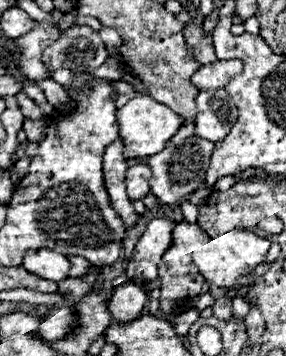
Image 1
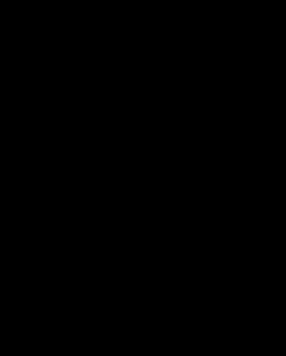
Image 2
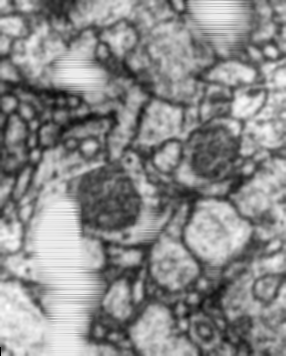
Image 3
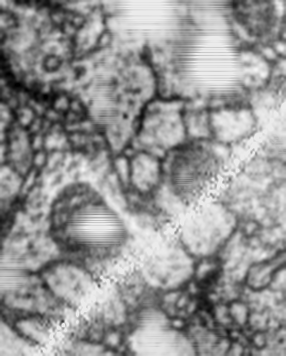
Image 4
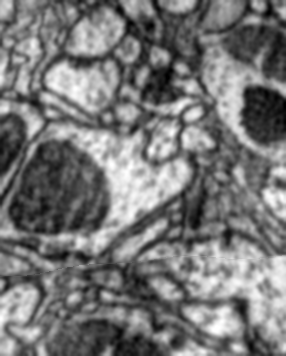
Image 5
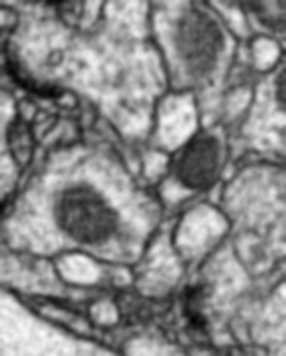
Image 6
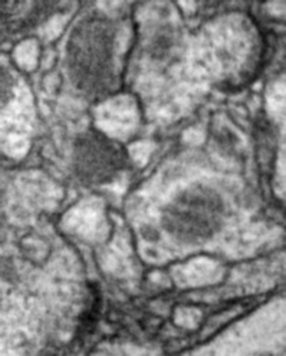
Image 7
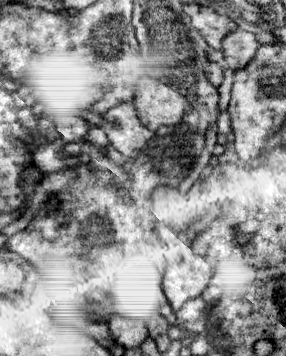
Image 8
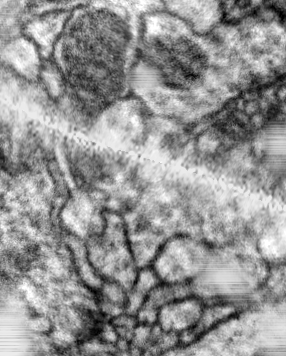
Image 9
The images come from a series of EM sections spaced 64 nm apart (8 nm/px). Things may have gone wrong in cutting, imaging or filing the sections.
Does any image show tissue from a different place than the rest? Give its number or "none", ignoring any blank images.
5

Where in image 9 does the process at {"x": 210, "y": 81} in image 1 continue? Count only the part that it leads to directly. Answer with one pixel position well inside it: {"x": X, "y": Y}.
{"x": 21, "y": 58}

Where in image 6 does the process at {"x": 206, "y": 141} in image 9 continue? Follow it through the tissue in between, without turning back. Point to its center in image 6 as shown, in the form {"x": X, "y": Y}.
{"x": 87, "y": 113}

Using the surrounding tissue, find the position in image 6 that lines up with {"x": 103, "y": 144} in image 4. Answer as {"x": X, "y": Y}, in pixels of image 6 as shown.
{"x": 117, "y": 145}

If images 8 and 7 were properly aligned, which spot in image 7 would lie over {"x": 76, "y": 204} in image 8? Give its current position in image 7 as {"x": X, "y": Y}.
{"x": 217, "y": 191}

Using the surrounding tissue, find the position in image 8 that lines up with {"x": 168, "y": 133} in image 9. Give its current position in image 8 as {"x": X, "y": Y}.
{"x": 117, "y": 115}

